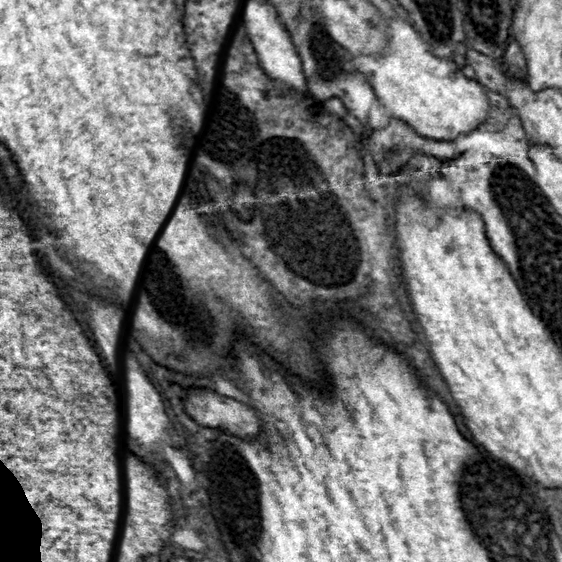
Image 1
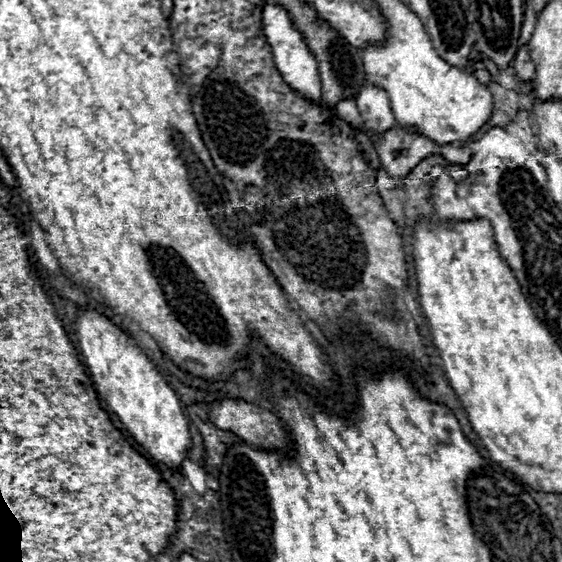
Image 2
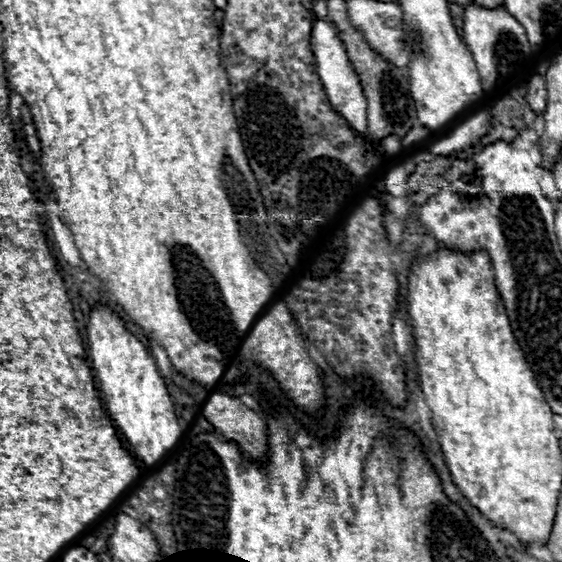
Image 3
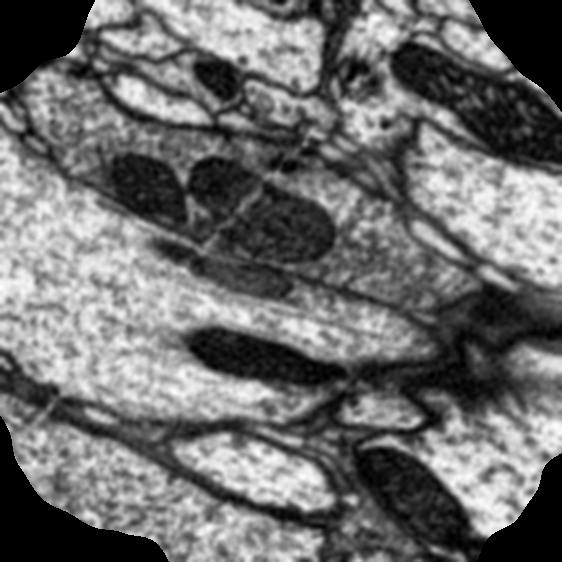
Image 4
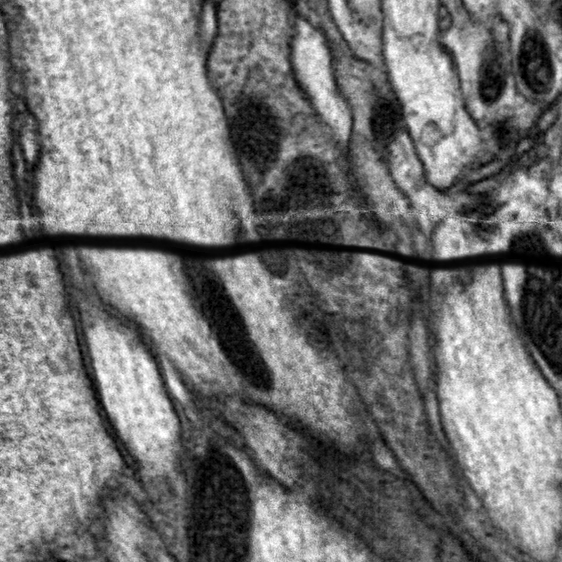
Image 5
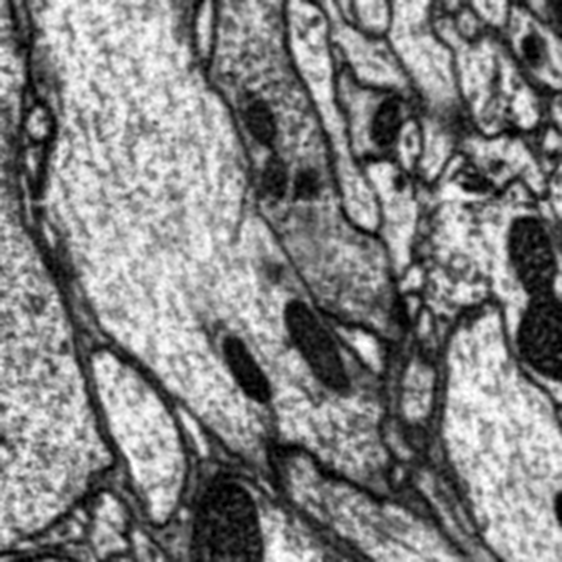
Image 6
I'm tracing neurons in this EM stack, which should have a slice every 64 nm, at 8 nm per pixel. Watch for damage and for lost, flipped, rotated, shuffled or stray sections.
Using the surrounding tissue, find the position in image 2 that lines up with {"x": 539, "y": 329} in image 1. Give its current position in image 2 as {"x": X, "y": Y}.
{"x": 542, "y": 332}

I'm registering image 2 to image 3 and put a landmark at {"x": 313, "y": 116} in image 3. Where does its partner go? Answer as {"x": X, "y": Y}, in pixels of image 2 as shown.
{"x": 271, "y": 101}

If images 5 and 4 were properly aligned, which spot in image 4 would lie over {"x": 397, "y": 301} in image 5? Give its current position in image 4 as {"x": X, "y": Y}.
{"x": 386, "y": 222}

